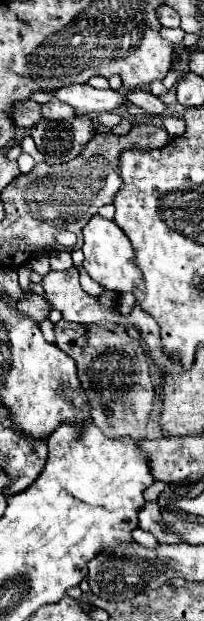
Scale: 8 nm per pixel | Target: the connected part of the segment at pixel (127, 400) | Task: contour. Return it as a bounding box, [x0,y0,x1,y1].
[53,321,153,439]

